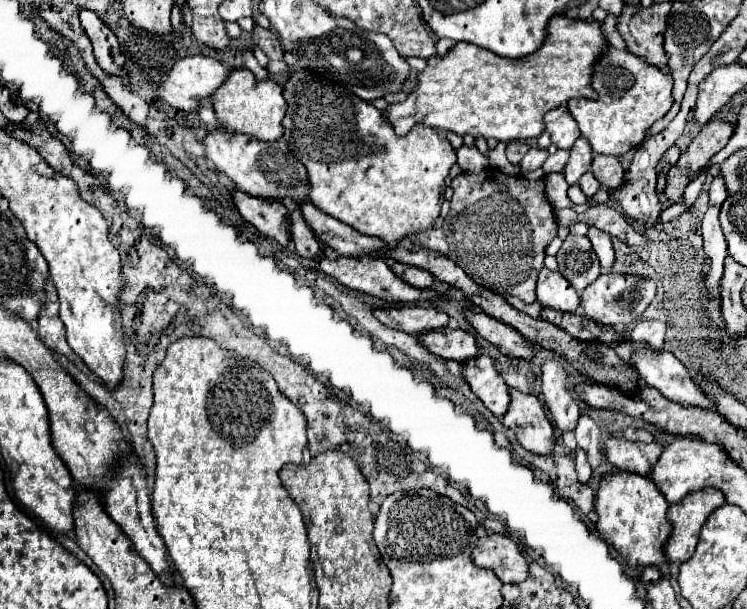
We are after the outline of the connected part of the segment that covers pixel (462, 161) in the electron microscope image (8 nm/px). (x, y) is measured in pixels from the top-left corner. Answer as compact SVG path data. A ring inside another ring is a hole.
M462 145L456 153L458 153L458 165L464 173L480 173L490 165L488 159L476 147Z

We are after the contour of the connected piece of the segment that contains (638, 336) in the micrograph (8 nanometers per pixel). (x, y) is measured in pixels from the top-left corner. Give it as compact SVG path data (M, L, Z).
M642 321L634 327L632 339L634 343L646 343L654 351L662 351L666 325L662 321Z

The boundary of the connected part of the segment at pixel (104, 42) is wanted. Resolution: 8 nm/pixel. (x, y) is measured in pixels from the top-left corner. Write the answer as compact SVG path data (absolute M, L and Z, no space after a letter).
M86 9L80 11L80 21L82 21L82 27L84 27L86 35L92 41L94 57L96 57L98 65L104 69L104 73L120 77L120 79L128 79L128 73L124 69L126 57L120 51L116 35L92 11L86 11Z

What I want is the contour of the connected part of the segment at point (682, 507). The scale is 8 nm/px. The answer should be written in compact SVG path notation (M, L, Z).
M702 489L668 507L668 521L672 523L672 533L664 545L664 555L668 561L684 563L694 555L702 525L720 505L724 505L722 491Z

